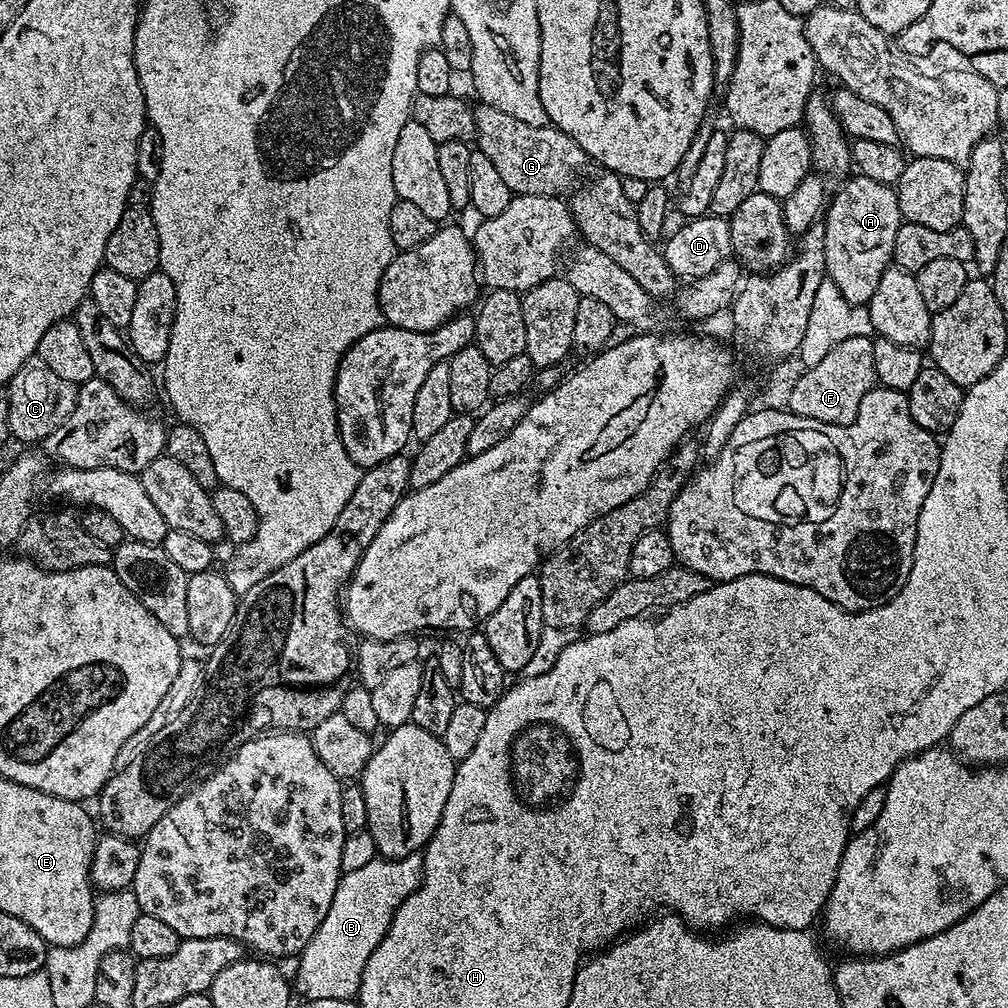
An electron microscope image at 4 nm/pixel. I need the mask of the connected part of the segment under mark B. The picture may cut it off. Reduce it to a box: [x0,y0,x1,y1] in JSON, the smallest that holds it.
[295,854,424,1000]

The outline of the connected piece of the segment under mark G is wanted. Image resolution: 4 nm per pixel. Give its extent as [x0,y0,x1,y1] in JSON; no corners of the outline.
[474,103,589,196]

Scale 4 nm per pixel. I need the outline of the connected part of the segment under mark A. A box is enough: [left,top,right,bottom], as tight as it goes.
[822,174,902,306]

